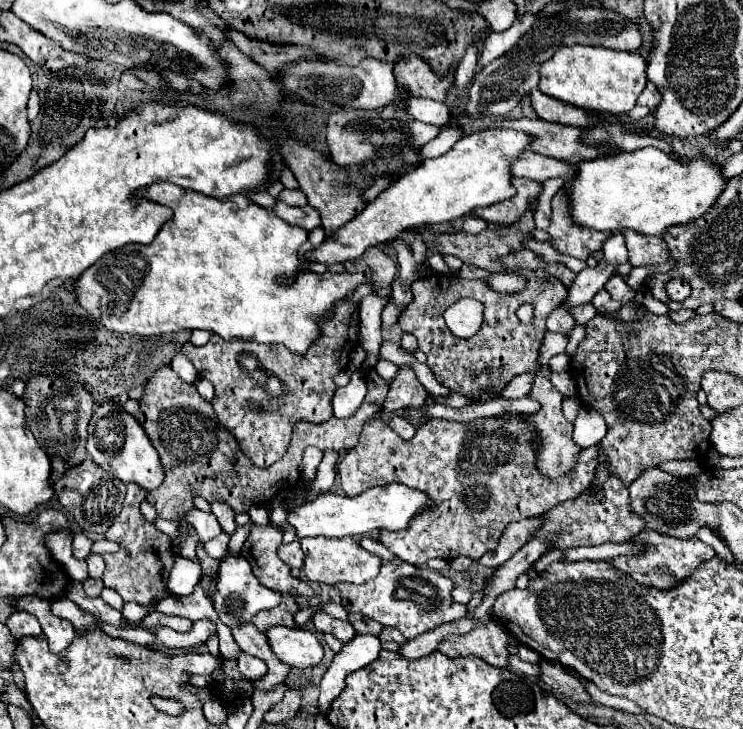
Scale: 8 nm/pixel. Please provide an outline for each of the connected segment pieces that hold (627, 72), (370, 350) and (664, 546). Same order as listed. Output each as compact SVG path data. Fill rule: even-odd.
M563 45L557 49L557 53L541 65L539 79L539 89L549 97L579 109L603 111L611 115L629 113L635 107L639 93L647 85L645 59L641 55L587 45Z
M367 295L359 303L359 341L361 347L367 349L365 367L375 367L375 357L379 355L381 345L381 311L385 309L385 301L379 295Z
M653 529L649 531L643 531L641 535L633 537L635 541L645 541L649 547L645 553L637 555L637 557L615 557L611 559L609 563L613 567L617 567L619 571L623 573L629 573L635 581L643 583L643 585L655 585L657 589L669 589L669 587L675 587L677 583L681 583L685 577L689 577L699 563L711 559L715 555L713 547L705 545L703 541L699 539L685 539L685 541L679 541L675 537L667 537L667 535L659 535L659 533L653 533Z

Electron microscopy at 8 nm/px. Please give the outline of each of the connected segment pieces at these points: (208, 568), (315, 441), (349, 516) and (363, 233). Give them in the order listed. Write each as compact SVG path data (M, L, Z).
M199 543L197 546L197 556L200 561L203 575L212 577L218 572L220 561L215 560L207 555L204 550L203 543Z
M169 365L157 369L143 387L143 397L139 399L139 411L135 419L141 423L145 433L149 435L153 447L161 457L161 465L165 471L165 481L157 491L147 495L147 501L157 509L161 519L181 519L187 511L195 509L193 495L203 497L207 503L223 501L235 513L247 513L251 505L269 503L277 491L291 491L299 481L299 467L303 459L303 449L307 445L315 445L321 451L333 449L343 453L353 449L359 441L361 429L365 421L377 415L383 409L385 397L389 391L389 383L379 377L375 369L367 371L367 397L359 411L351 419L331 417L325 423L307 423L299 421L293 425L293 439L289 451L277 463L261 469L253 465L245 453L237 447L237 439L217 421L213 405L205 401L191 383L185 383Z
M391 483L385 487L373 487L357 497L337 495L337 493L321 493L321 497L309 499L305 505L287 511L287 523L297 531L297 537L345 537L345 535L367 535L371 531L387 529L399 531L407 527L417 513L433 507L433 501L419 493L417 489L409 489L401 483Z
M491 129L481 133L465 135L457 141L445 155L435 159L425 159L421 165L401 175L393 185L379 193L349 225L343 225L333 237L307 253L313 263L345 263L349 259L361 257L369 247L381 247L399 237L407 229L419 229L421 225L433 225L443 221L453 221L471 213L471 209L487 207L505 201L515 195L511 185L511 163L527 149L531 137L513 129Z

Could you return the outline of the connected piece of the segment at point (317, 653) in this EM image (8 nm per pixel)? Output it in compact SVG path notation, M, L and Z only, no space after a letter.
M271 627L267 631L273 653L287 665L297 669L315 667L323 657L319 639L301 627Z

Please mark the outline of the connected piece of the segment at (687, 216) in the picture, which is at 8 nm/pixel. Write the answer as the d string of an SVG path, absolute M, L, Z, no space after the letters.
M645 147L633 153L621 151L613 157L597 157L593 161L583 161L577 165L577 175L571 183L565 183L567 191L567 207L573 221L581 227L593 231L609 231L611 235L621 233L623 229L631 229L641 235L663 235L667 227L677 223L687 223L701 217L723 191L725 179L721 175L721 167L705 161L705 157L691 157L691 163L685 165L675 155L665 155L659 149Z

